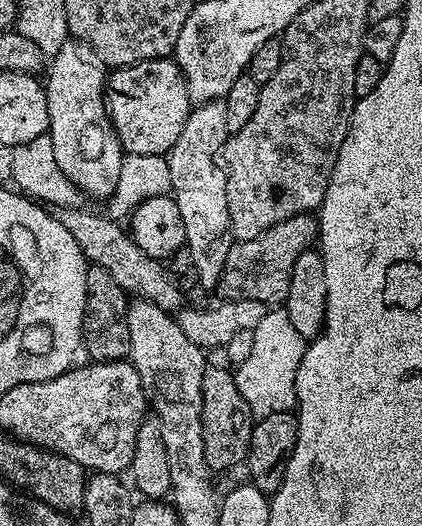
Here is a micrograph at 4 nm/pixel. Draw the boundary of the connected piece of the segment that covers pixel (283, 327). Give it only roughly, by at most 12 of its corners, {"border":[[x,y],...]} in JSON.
{"border":[[286,308],[252,329],[235,370],[252,418],[295,409],[305,338]]}

